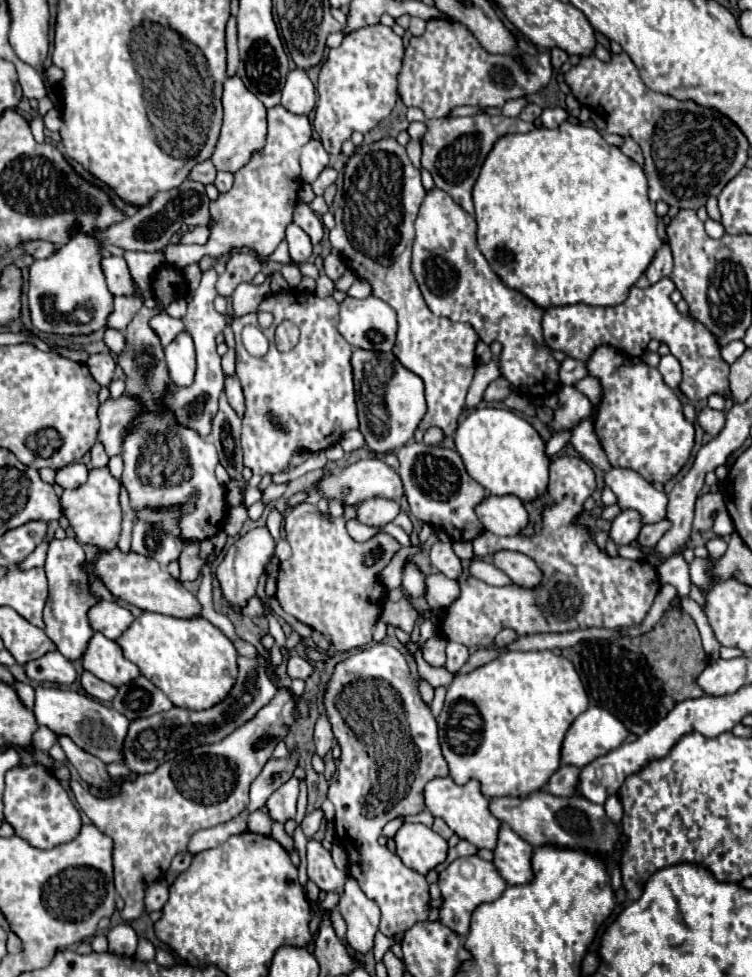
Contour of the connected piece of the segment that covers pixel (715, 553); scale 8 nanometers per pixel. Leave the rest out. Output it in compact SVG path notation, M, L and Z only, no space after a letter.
M713 538L713 540L709 540L705 546L707 546L711 558L719 558L719 556L725 554L725 550L727 550L727 544L725 544L723 538Z

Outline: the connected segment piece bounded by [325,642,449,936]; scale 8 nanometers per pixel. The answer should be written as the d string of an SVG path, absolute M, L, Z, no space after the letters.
M383 642L365 646L335 666L335 674L325 692L325 710L331 718L337 744L341 746L337 776L329 786L327 798L335 806L335 834L347 852L349 876L355 878L363 894L381 908L381 932L385 936L401 936L413 924L427 920L431 902L429 884L425 876L407 868L401 858L389 852L387 846L381 846L377 838L381 836L383 826L393 818L423 812L425 784L433 778L449 776L449 768L439 746L437 720L431 708L423 702L403 654Z

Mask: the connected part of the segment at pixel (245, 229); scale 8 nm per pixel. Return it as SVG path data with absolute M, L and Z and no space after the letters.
M275 106L267 110L267 122L269 122L269 134L267 134L267 144L263 150L259 150L257 154L253 154L251 162L247 166L243 166L237 174L235 174L235 184L227 194L219 194L219 198L215 202L211 202L211 238L205 246L197 246L197 244L169 244L165 248L165 256L167 262L177 268L183 270L189 264L199 262L205 254L209 254L213 260L226 265L231 258L231 248L233 246L249 246L253 250L259 252L261 258L267 258L281 240L285 240L285 230L287 226L293 222L293 210L297 204L297 190L301 186L301 168L299 168L299 150L303 148L303 144L307 144L311 140L311 124L305 116L297 116L297 114L289 114L283 106Z

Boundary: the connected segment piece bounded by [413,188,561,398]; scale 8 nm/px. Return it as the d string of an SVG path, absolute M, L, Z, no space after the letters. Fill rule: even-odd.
M433 188L431 192L427 192L427 196L421 204L419 216L415 220L415 230L417 230L417 236L415 236L415 246L413 246L413 274L419 282L421 294L427 302L427 306L431 308L431 312L437 316L445 316L453 322L469 324L477 332L477 336L487 344L491 344L493 340L499 340L503 344L503 350L497 356L499 372L503 378L507 378L513 384L513 388L521 396L541 398L541 396L549 396L549 394L557 392L557 388L561 386L559 384L559 366L561 364L553 358L551 348L547 348L543 332L541 332L543 308L535 306L521 292L505 286L505 282L491 270L485 256L477 248L475 218L471 214L467 214L465 210L461 210L461 206L457 206L449 198L449 194Z

